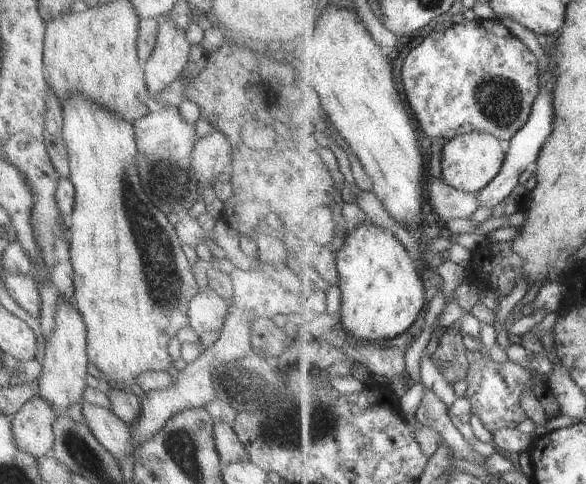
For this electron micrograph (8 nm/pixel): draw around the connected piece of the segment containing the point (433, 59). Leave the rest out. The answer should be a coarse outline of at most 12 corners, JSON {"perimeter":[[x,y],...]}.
{"perimeter":[[500,20],[436,28],[399,82],[428,139],[511,141],[538,58]]}

